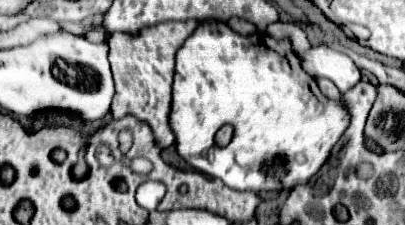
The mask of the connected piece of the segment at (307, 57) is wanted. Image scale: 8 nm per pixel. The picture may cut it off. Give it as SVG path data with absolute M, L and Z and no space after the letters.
M326 45L306 51L302 55L302 63L312 77L326 77L334 81L342 93L360 81L360 69L354 65L354 61L340 51L328 49Z

